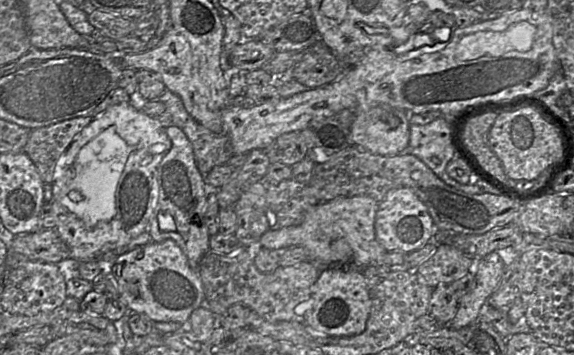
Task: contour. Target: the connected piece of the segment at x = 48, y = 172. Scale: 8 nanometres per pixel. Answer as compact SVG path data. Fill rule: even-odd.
M90 115L76 117L30 131L24 152L36 166L44 183L53 183L59 158L92 119Z

